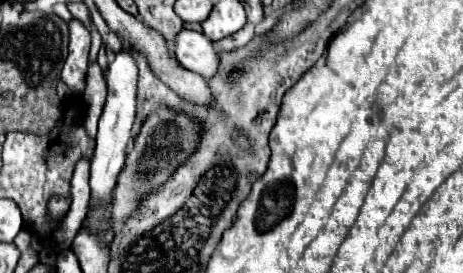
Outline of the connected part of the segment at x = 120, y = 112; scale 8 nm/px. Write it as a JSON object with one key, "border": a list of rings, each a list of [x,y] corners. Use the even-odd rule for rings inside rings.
{"border":[[[125,45],[123,51],[115,55],[115,59],[107,67],[107,103],[103,107],[103,115],[99,119],[99,131],[97,131],[97,147],[91,163],[91,205],[109,201],[117,175],[125,163],[127,145],[131,141],[131,129],[135,123],[135,105],[137,105],[137,77],[139,69],[133,59],[133,49]]]}

